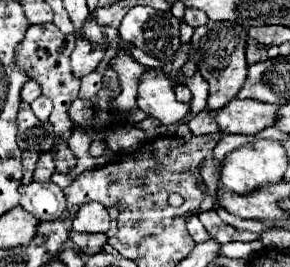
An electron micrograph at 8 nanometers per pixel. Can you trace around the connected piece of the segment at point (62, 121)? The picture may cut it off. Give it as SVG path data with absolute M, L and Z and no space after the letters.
M52 22L38 24L38 26L30 26L26 40L20 44L20 48L16 52L16 64L20 66L20 70L40 84L42 96L46 96L54 102L54 112L50 114L50 124L54 126L54 132L56 132L56 144L54 144L52 154L56 154L56 146L58 146L60 138L64 142L68 142L72 132L78 128L78 124L68 116L68 108L78 98L78 90L80 90L80 80L74 78L72 70L70 70L70 52L74 50L74 42L76 42L74 34L62 34Z

